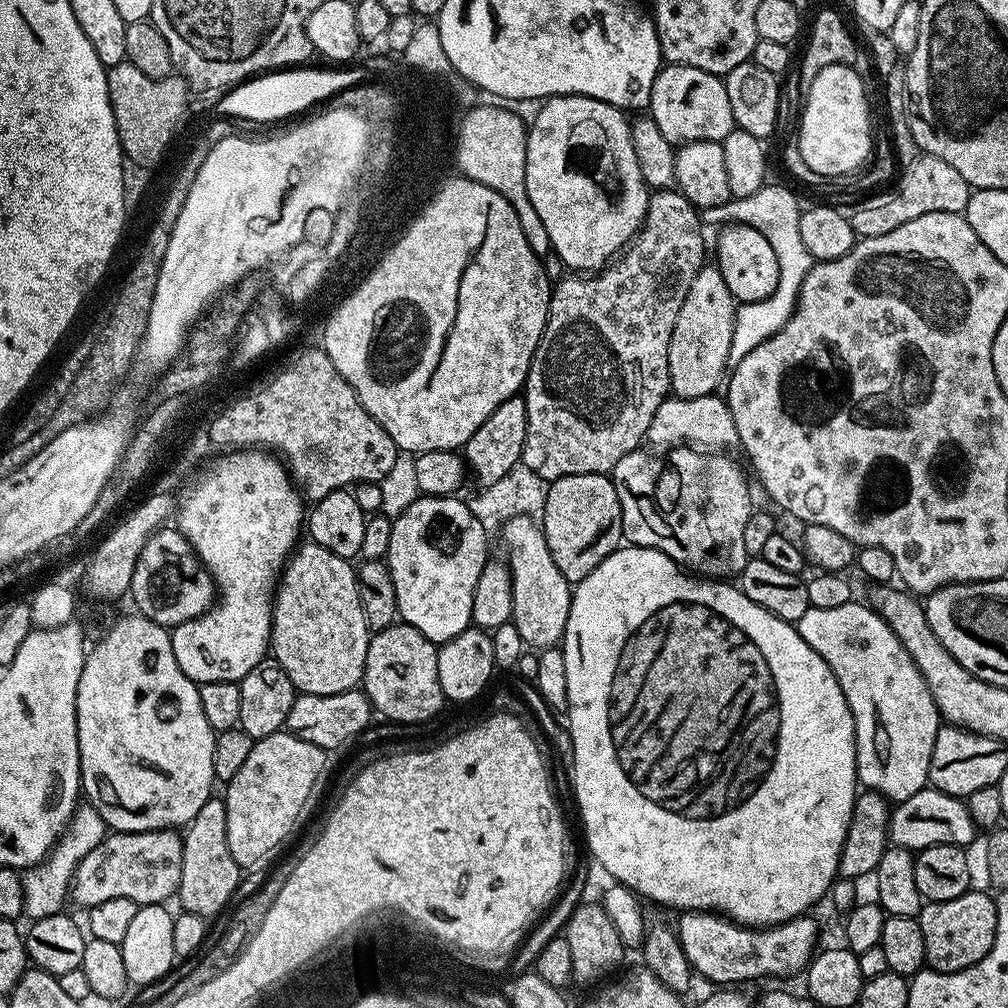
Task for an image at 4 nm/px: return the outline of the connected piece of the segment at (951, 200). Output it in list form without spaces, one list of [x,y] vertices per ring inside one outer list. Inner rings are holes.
[[[920,154],[917,157],[917,160],[909,162],[908,169],[905,172],[903,169],[899,173],[898,179],[891,187],[861,199],[864,201],[853,212],[850,212],[852,229],[856,231],[857,237],[890,234],[892,227],[897,228],[902,226],[902,222],[922,218],[922,214],[934,214],[935,212],[963,213],[967,209],[970,189],[966,178],[962,178],[962,174],[958,174],[958,170],[954,170],[954,166],[950,166],[950,162],[942,162],[942,158],[934,158],[927,154]],[[880,220],[892,221],[880,224]]]

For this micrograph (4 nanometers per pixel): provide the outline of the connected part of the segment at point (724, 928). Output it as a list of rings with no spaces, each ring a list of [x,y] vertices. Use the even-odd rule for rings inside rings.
[[[684,912],[681,917],[678,927],[680,945],[693,973],[697,977],[705,976],[713,980],[716,986],[740,986],[743,980],[760,980],[763,976],[796,976],[799,972],[801,975],[811,964],[818,948],[816,939],[820,936],[820,924],[812,914],[796,916],[771,928],[749,928],[714,912]]]

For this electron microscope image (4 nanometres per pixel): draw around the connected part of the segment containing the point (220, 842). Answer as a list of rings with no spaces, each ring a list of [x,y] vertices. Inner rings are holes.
[[[213,798],[205,802],[202,810],[194,814],[192,821],[183,829],[182,878],[178,889],[180,908],[205,918],[213,918],[228,903],[233,903],[232,895],[240,884],[242,870],[230,854],[226,842],[226,806],[223,799]],[[232,900],[232,901],[231,901]]]

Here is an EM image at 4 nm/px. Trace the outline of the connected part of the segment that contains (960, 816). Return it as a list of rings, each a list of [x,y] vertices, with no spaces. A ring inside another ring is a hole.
[[[926,786],[910,798],[899,801],[888,817],[888,839],[895,847],[919,850],[939,844],[968,846],[976,836],[978,825],[970,814],[967,803],[959,796],[939,792]]]

